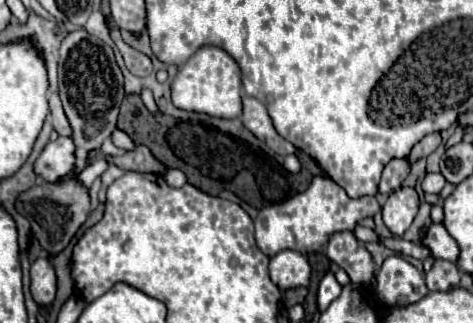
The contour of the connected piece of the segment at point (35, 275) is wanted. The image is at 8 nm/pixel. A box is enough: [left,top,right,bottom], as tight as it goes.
[30,257,56,305]

